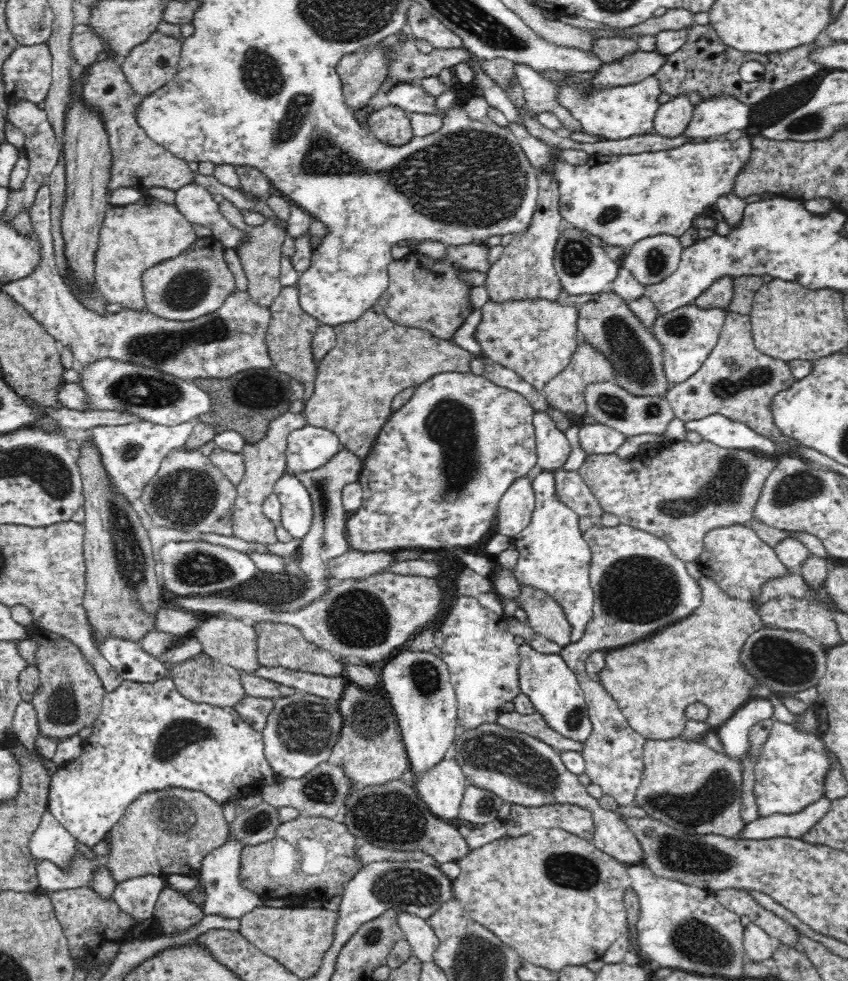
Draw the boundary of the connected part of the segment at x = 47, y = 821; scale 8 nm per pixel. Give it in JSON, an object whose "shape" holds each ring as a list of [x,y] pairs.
{"shape":[[[49,807],[45,810],[40,825],[32,834],[29,852],[33,859],[48,859],[66,869],[78,849],[79,843],[66,831]]]}

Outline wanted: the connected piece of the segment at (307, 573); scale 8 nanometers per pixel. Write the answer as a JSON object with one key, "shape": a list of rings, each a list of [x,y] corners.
{"shape":[[[342,449],[330,462],[324,464],[316,470],[304,470],[304,472],[296,472],[297,478],[304,484],[304,487],[311,495],[313,504],[313,521],[308,534],[298,543],[297,562],[304,576],[302,581],[302,593],[294,599],[294,602],[286,604],[286,606],[270,606],[270,611],[278,611],[278,613],[292,612],[300,610],[302,607],[308,606],[311,602],[319,599],[329,588],[336,584],[338,580],[333,578],[331,569],[327,564],[333,558],[350,551],[350,545],[345,530],[345,522],[347,520],[347,510],[343,507],[342,492],[343,487],[350,482],[359,480],[359,476],[363,467],[364,460],[354,455],[352,451]]]}

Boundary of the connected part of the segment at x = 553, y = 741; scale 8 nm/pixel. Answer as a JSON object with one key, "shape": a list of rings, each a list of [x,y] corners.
{"shape":[[[508,708],[498,716],[497,722],[506,728],[519,730],[520,732],[539,738],[541,742],[548,743],[559,752],[576,751],[581,755],[583,754],[585,741],[566,738],[552,730],[552,728],[546,725],[544,717],[538,712],[524,715]]]}

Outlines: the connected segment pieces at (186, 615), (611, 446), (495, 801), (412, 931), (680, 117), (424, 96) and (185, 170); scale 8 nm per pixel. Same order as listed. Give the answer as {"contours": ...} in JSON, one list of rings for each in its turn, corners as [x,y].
{"contours":[[[[162,608],[156,614],[157,630],[170,632],[178,637],[194,637],[197,630],[202,626],[192,612],[186,612],[178,608]]],[[[599,423],[582,426],[579,430],[580,446],[588,455],[613,453],[625,437],[620,431]]],[[[469,784],[460,805],[459,818],[468,820],[474,825],[486,825],[499,818],[498,811],[505,803],[503,798],[491,790],[484,790]]],[[[399,912],[397,921],[412,947],[413,955],[422,963],[433,962],[439,938],[427,921],[418,915],[402,912]]],[[[678,95],[669,102],[662,103],[654,117],[656,134],[666,138],[683,135],[693,118],[693,107],[688,95]]],[[[417,81],[395,84],[387,92],[387,97],[391,105],[399,106],[408,113],[438,114],[436,109],[433,108],[432,98],[428,93],[424,93],[424,89],[420,87]]],[[[113,58],[106,61],[96,61],[85,68],[86,79],[81,88],[83,100],[89,106],[95,106],[101,110],[101,118],[105,122],[105,130],[109,134],[112,178],[108,183],[108,193],[120,186],[134,186],[143,189],[151,186],[164,186],[170,190],[177,191],[179,188],[190,184],[194,180],[194,174],[188,166],[188,161],[178,158],[164,147],[160,146],[144,132],[138,124],[134,110],[136,104],[140,104],[143,95],[138,94],[128,79],[124,77],[118,59]]]]}

